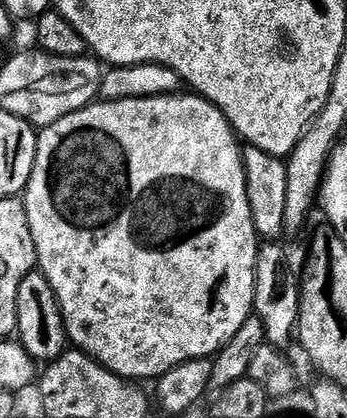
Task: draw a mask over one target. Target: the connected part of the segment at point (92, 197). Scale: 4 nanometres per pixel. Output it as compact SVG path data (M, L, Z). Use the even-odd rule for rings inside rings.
M178 92L174 94L153 95L151 97L141 98L123 98L115 101L98 100L92 101L83 107L82 110L73 110L69 114L62 115L51 123L50 126L44 126L38 131L35 147L35 162L31 165L30 174L25 178L25 189L21 195L25 204L25 212L29 220L29 232L33 236L35 245L35 260L38 269L49 280L49 284L55 293L55 303L59 305L59 311L63 317L63 326L67 330L67 337L78 349L94 358L104 370L112 374L128 379L139 380L137 378L158 379L167 371L174 369L175 366L182 365L191 359L208 359L215 356L223 349L224 345L234 337L235 333L242 328L247 318L253 314L252 306L254 304L255 290L255 260L257 255L257 233L254 228L253 212L249 212L249 196L247 195L247 177L243 172L243 158L241 155L241 144L237 135L231 128L227 117L220 112L208 98L201 98L194 92Z

